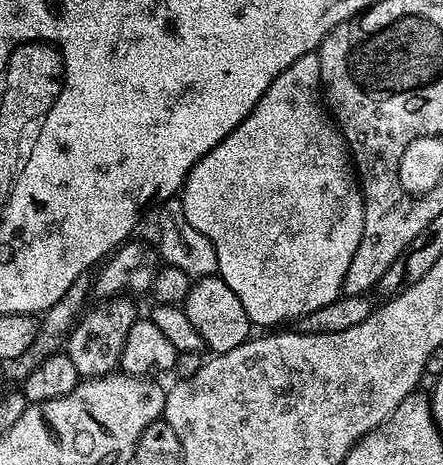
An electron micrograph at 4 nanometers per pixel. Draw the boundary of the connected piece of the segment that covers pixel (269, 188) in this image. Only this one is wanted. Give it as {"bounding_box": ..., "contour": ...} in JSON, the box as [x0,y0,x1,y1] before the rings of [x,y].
{"bounding_box":[181,54,363,328],"contour":[[[318,54],[297,57],[265,89],[245,121],[193,165],[181,198],[189,225],[201,229],[217,249],[219,278],[237,293],[256,328],[290,324],[343,295],[345,273],[363,236],[363,193],[351,148],[327,110]]]}

